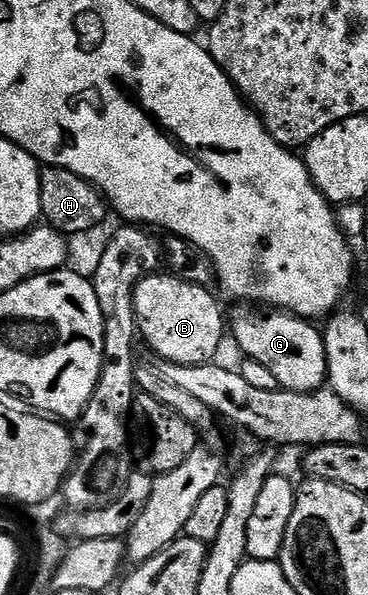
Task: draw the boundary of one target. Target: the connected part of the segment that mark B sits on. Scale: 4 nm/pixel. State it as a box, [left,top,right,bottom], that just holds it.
[134,273,226,365]

